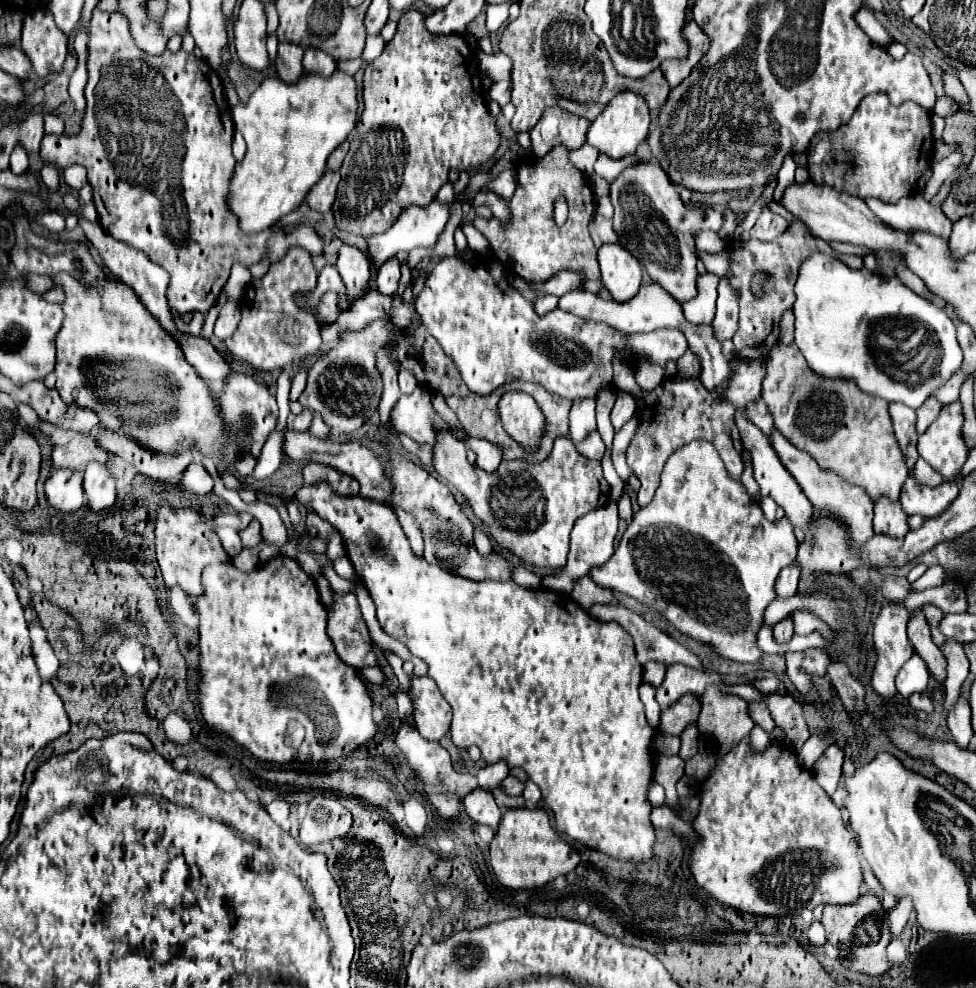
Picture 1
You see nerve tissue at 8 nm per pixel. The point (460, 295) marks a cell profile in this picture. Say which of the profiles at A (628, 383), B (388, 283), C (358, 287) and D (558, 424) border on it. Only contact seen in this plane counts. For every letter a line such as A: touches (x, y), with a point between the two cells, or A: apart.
A: touches (613, 374)
B: apart
C: apart
D: touches (552, 393)

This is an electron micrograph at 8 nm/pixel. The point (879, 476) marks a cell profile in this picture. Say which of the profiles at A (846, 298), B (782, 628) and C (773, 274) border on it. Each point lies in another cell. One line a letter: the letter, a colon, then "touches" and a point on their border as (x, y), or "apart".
A: touches (836, 378)
B: apart
C: touches (770, 350)

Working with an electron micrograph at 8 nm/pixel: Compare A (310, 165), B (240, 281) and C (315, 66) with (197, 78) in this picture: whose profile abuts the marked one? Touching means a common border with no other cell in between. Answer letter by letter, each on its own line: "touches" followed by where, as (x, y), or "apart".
A: touches (234, 214)
B: touches (230, 271)
C: apart

